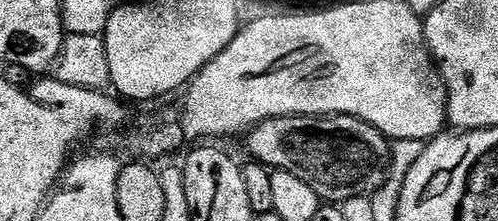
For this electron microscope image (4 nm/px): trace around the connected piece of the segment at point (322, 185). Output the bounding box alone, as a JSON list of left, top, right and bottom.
[245,115,391,205]

